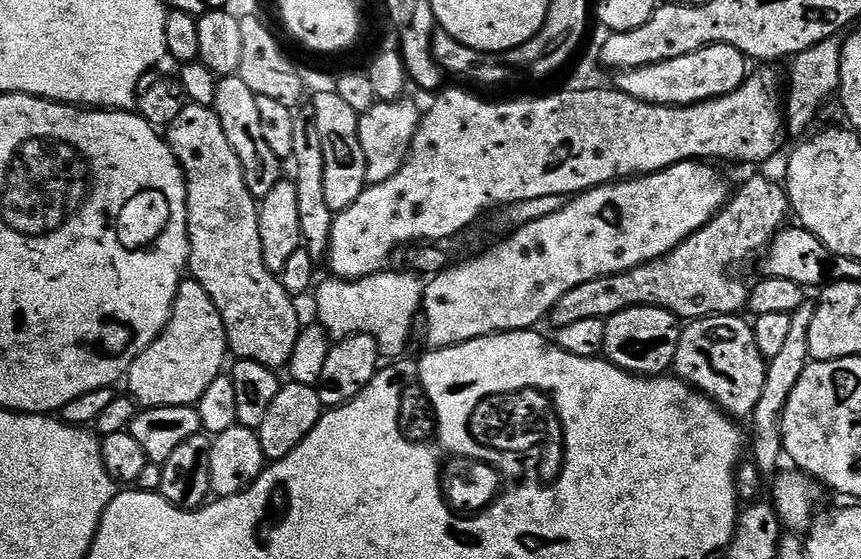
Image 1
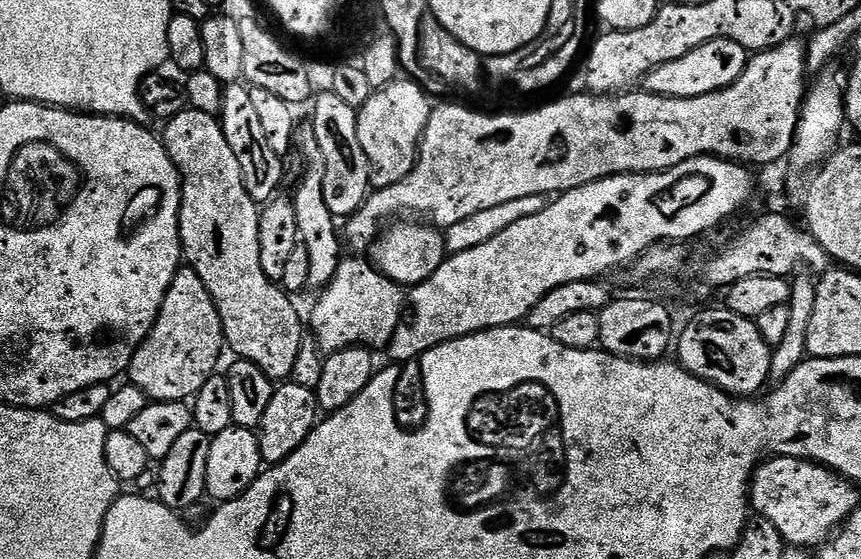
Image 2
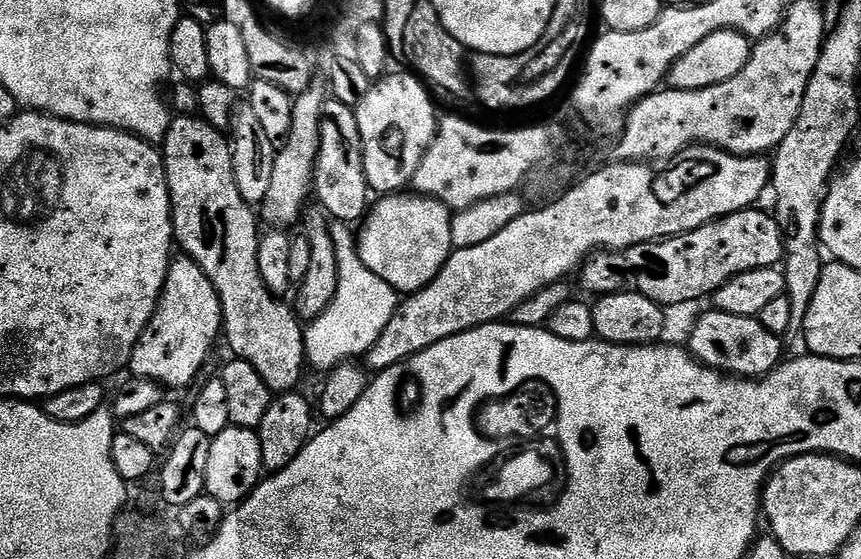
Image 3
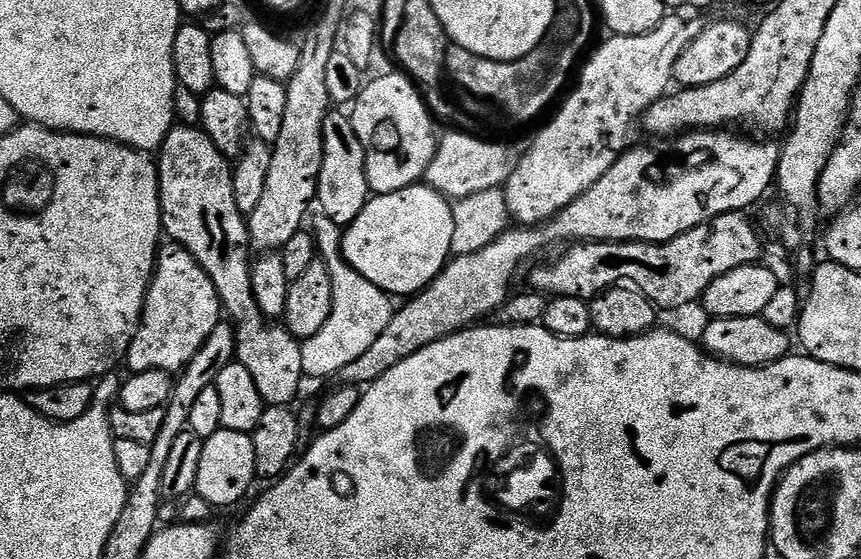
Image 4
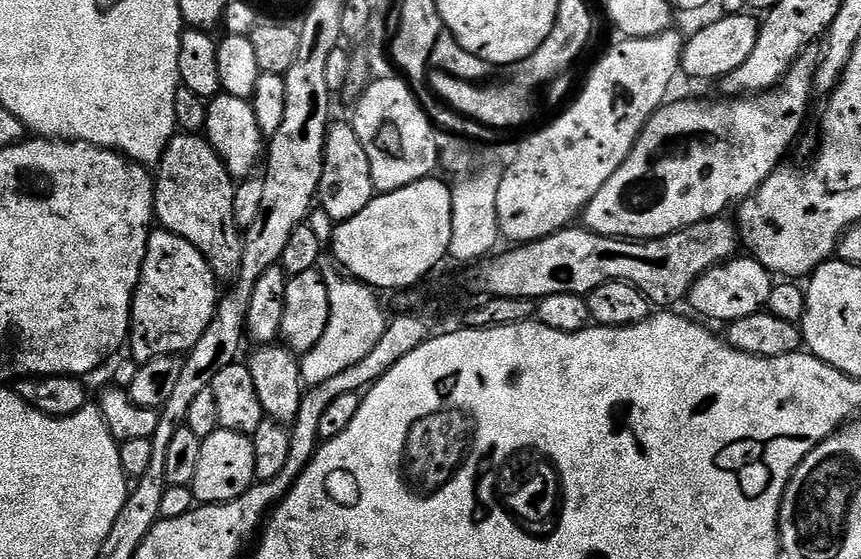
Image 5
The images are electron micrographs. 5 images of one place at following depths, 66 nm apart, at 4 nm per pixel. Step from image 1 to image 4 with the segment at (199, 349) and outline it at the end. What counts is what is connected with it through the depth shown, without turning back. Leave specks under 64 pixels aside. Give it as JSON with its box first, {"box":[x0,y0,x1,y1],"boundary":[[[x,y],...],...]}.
{"box":[127,243,222,372],"boundary":[[[161,243],[156,253],[156,271],[144,299],[144,313],[128,347],[127,371],[183,372],[221,320],[222,305],[206,270],[202,270],[200,263],[181,244]]]}

